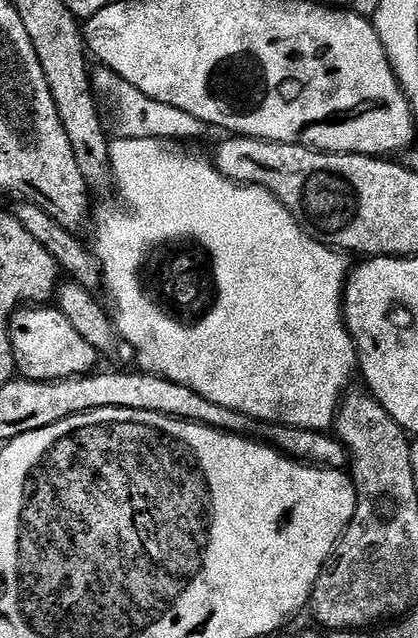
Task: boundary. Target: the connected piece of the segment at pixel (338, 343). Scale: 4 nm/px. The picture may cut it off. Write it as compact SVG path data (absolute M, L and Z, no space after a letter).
M108 68L98 69L102 70L95 69L92 74L93 89L99 99L105 102L106 98L119 132L126 137L110 142L108 169L113 185L118 185L130 209L102 210L93 215L92 253L101 267L103 279L117 283L125 274L134 274L138 258L142 258L154 242L162 242L162 238L194 234L194 238L202 238L201 249L208 252L208 261L218 262L218 286L222 286L222 298L216 299L208 316L200 320L198 330L174 326L170 312L151 300L142 302L142 314L138 314L134 326L130 326L130 322L116 326L117 333L130 341L132 349L138 350L138 362L142 365L139 367L143 371L190 386L200 396L212 400L212 404L244 412L262 422L329 431L343 392L351 385L350 377L356 374L354 339L344 317L347 255L306 235L297 220L264 187L233 182L207 159L206 163L194 154L178 150L176 143L158 139L200 137L204 124L196 116L144 96Z

